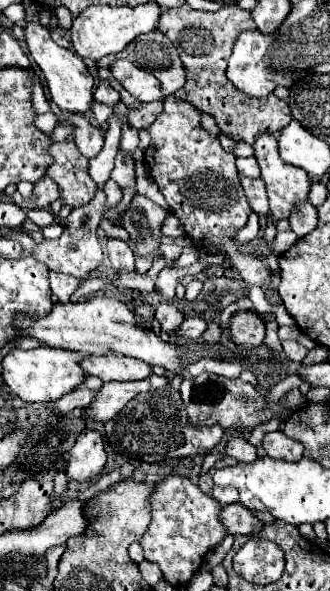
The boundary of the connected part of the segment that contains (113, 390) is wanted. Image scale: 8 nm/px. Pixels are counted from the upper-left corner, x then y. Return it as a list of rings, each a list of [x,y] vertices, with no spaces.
[[[156,375],[144,381],[132,381],[132,383],[120,383],[120,381],[104,383],[96,393],[96,399],[84,409],[82,419],[106,423],[108,419],[114,419],[126,407],[126,403],[132,397],[136,397],[140,391],[150,391],[150,387],[160,389],[160,387],[166,387],[168,383],[170,381],[166,377],[156,377]]]

